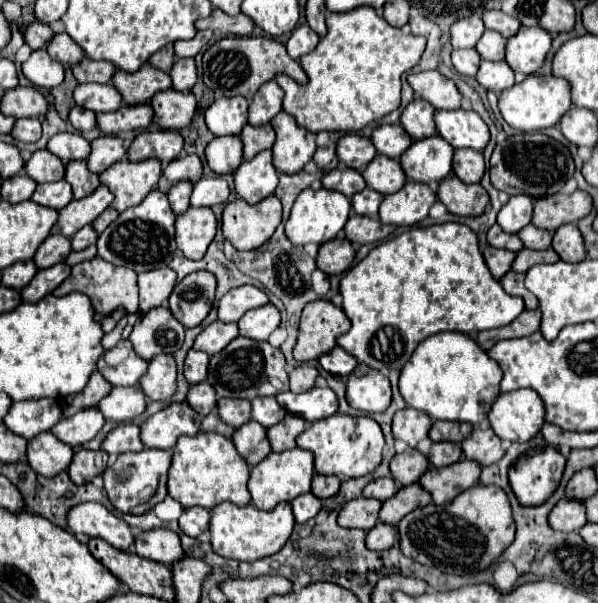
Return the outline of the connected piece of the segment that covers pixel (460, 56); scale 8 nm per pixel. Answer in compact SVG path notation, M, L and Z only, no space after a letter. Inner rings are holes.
M454 50L452 52L454 70L462 76L476 76L480 62L482 62L482 58L476 50Z

